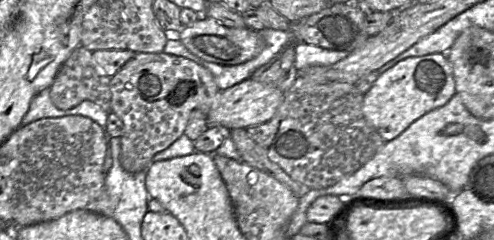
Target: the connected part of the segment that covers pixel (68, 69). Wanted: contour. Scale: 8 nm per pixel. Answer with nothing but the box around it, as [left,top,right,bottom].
[50,46,111,114]

